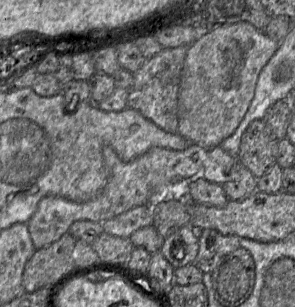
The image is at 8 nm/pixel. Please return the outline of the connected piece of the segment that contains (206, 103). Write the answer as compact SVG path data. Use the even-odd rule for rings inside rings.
M245 21L208 28L207 32L188 49L179 96L178 132L190 144L205 147L221 145L244 119L254 98L259 74L276 53L279 45L279 41L271 39L263 31Z

